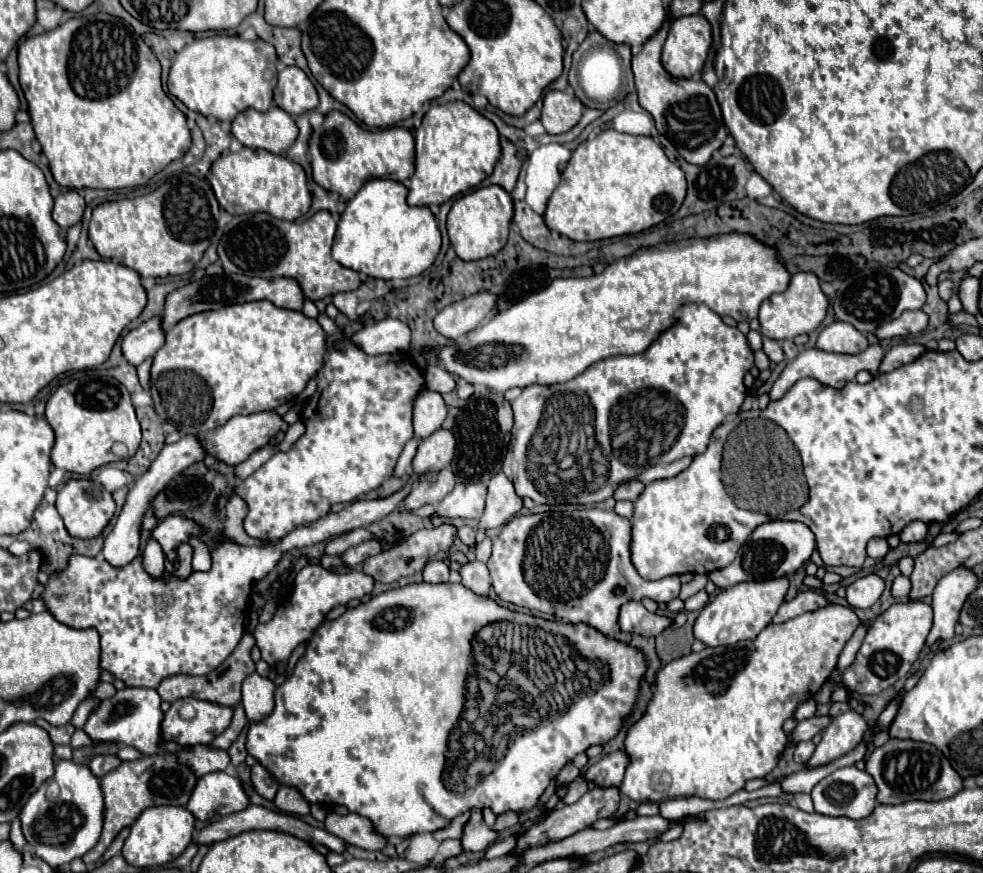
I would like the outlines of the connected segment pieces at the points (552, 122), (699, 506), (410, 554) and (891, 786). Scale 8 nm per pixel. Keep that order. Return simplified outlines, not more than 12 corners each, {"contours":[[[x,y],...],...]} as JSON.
{"contours":[[[574,93],[544,95],[542,125],[566,133],[582,117],[584,105]],[[722,441],[634,501],[630,555],[656,581],[730,565],[766,515],[720,481]],[[456,527],[420,529],[368,557],[364,573],[394,583],[450,549]],[[888,739],[866,759],[876,801],[948,799],[964,787],[940,749]]]}

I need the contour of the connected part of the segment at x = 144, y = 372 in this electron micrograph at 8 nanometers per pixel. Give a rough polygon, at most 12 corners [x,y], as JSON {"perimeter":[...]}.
{"perimeter":[[152,359],[138,365],[140,385],[148,391]]}

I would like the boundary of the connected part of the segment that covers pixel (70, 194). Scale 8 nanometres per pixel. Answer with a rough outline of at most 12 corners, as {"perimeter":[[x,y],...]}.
{"perimeter":[[62,191],[54,199],[54,221],[68,229],[82,219],[84,197]]}

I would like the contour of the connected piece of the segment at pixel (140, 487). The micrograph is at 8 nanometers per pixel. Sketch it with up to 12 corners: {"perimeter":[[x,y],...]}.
{"perimeter":[[196,437],[164,445],[134,481],[102,555],[128,565],[140,553],[142,517],[182,469],[204,459]]}

